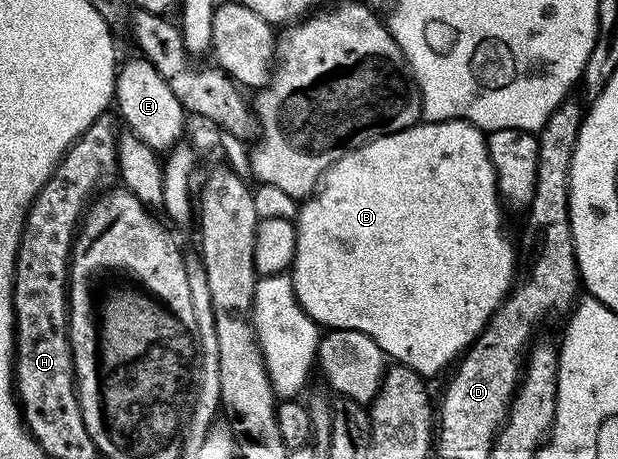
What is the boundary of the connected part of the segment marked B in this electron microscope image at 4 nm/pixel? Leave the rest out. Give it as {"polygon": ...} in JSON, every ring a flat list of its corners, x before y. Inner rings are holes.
{"polygon":[[449,119,443,123,419,121,403,131,382,135,337,159,322,176,318,190,297,208,297,251,292,264,295,297,319,328,336,331,356,329,372,337,372,341,376,341,376,345,380,345,382,352,395,364,411,367,423,377,438,375,473,345,516,282,516,247,510,244,506,236,502,207,504,203,498,194,498,174,490,160,482,128,464,119]]}

